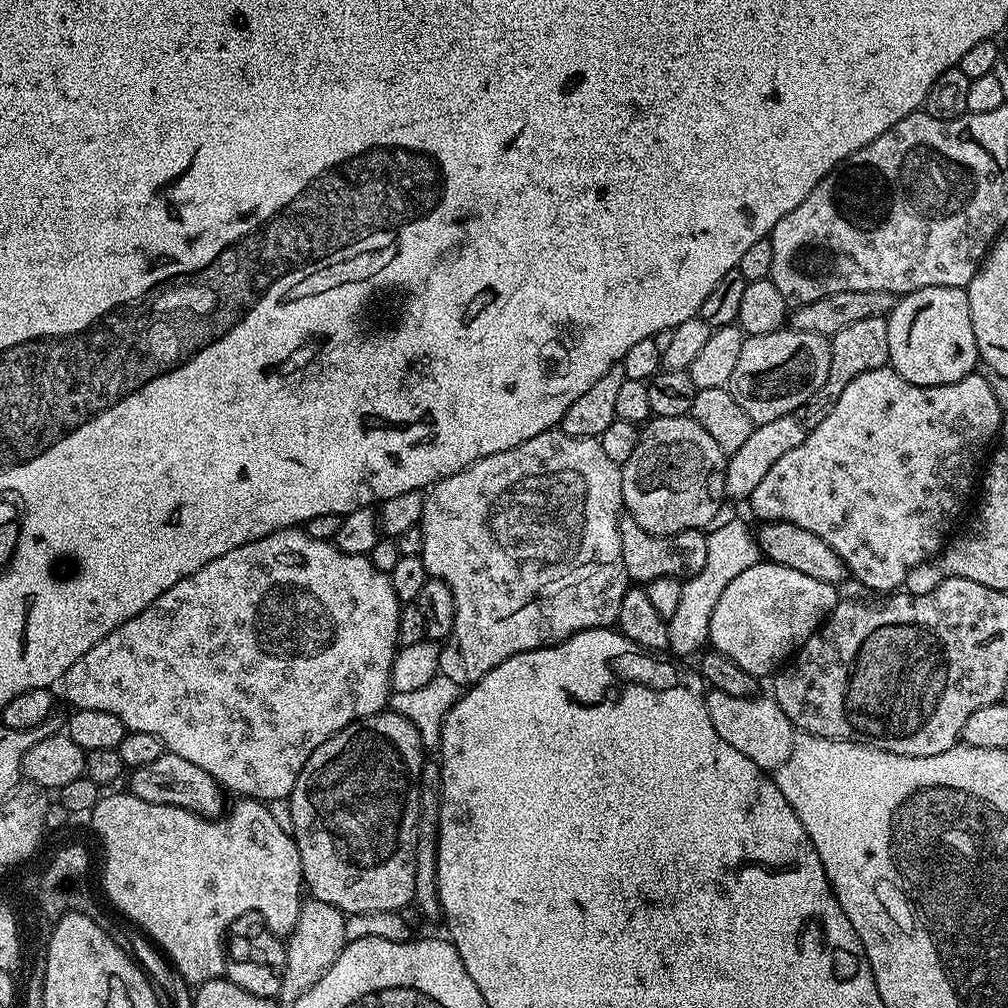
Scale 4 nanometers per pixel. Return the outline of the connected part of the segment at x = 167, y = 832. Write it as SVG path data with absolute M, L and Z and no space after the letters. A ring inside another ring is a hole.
M124 790L124 792L112 792L109 796L108 793L101 795L100 801L92 807L90 813L92 828L100 835L100 844L104 847L104 892L108 895L109 902L122 915L129 916L137 924L135 927L167 957L180 977L187 980L189 985L192 986L206 982L210 978L225 975L228 928L239 916L247 912L256 912L264 917L264 925L275 936L287 938L292 935L293 930L296 928L300 905L306 896L300 851L292 833L282 830L282 826L278 826L278 821L274 819L274 814L270 814L267 803L247 798L240 798L235 802L237 804L233 808L231 805L226 814L221 815L219 818L209 818L207 816L198 816L196 813L178 806L146 802L142 798L132 795L131 791Z

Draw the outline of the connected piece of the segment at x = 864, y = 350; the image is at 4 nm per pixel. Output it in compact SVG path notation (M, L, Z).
M883 316L866 318L859 322L854 322L851 326L846 326L846 330L838 330L829 340L830 346L830 374L826 374L826 382L798 406L794 415L805 430L810 430L818 426L828 415L830 410L834 410L834 402L842 398L842 390L858 378L858 374L866 374L870 370L878 370L889 363L888 359L888 321Z

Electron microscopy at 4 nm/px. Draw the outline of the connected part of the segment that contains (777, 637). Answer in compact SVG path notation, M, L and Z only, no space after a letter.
M761 562L750 566L750 570L742 570L730 586L718 598L718 606L714 606L714 614L710 614L710 632L708 644L726 658L738 662L742 670L754 674L757 678L775 673L811 638L822 621L835 610L838 603L837 585L818 582L818 578L810 578L799 570L790 570L790 566L778 566Z

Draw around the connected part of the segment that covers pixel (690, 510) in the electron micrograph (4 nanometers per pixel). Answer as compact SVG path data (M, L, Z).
M691 415L678 418L657 416L649 419L643 425L638 446L634 446L634 454L626 458L626 462L620 469L623 511L632 516L634 522L642 526L642 530L659 536L673 536L695 528L707 529L717 519L715 516L720 512L720 503L725 503L726 500L725 463L726 453L720 449L718 442L714 442L714 438L710 438L710 434L706 434L706 430L702 430L702 426L698 426L698 422L693 420Z

